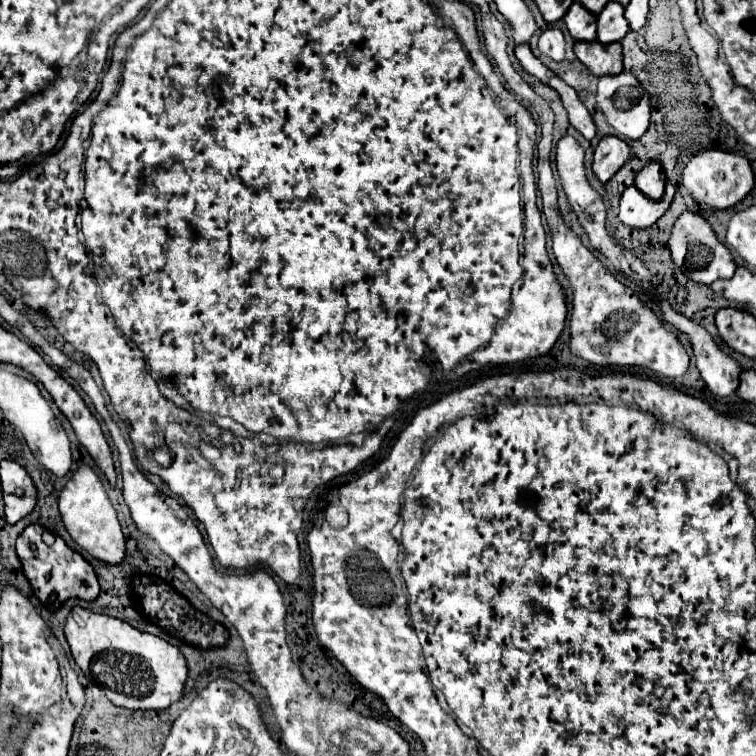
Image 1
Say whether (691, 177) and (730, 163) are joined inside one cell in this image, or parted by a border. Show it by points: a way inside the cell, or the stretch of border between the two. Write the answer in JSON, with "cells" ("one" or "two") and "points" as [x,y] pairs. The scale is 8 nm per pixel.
{"cells":"one","points":[[710,171]]}

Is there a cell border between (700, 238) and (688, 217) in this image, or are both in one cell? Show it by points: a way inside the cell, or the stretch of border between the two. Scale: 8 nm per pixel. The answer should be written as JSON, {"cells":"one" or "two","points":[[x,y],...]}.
{"cells":"one","points":[[690,229]]}

